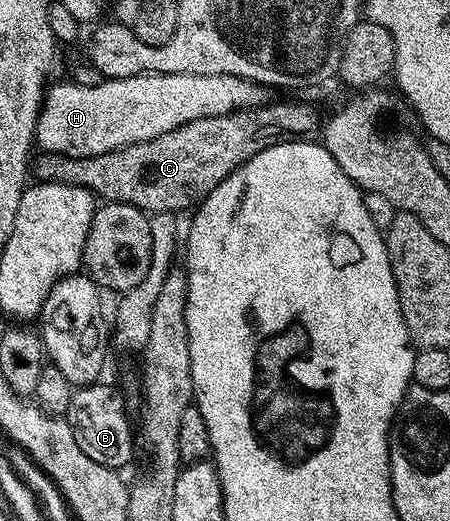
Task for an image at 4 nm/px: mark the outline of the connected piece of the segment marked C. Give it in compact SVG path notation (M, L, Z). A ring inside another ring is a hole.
M266 102L260 108L244 108L241 112L232 112L226 116L216 116L215 118L199 118L195 122L187 122L183 126L179 126L175 130L167 130L167 134L159 134L159 138L151 138L147 142L139 142L138 144L124 144L122 148L111 150L107 154L95 154L94 156L54 156L52 154L42 155L41 161L36 161L35 172L38 172L40 179L45 182L52 182L54 184L70 184L71 186L79 186L92 192L94 197L100 198L105 202L112 202L114 204L130 204L135 206L140 212L152 214L155 212L171 212L180 214L184 208L192 209L194 206L201 203L207 198L207 194L211 194L211 190L215 190L215 186L219 186L219 182L223 182L223 178L227 178L233 173L236 168L243 166L251 158L255 158L255 154L259 154L263 150L267 150L276 144L286 144L292 140L308 140L312 141L313 136L322 131L323 120L322 117L317 117L315 109L307 104L272 104Z

